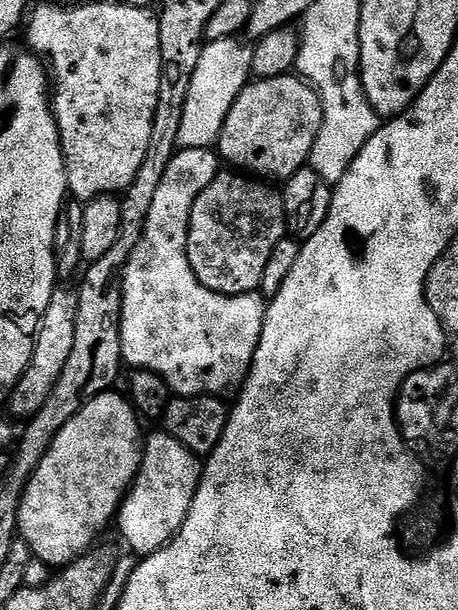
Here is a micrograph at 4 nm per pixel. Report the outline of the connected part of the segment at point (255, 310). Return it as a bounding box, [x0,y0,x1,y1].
[120,147,266,396]

